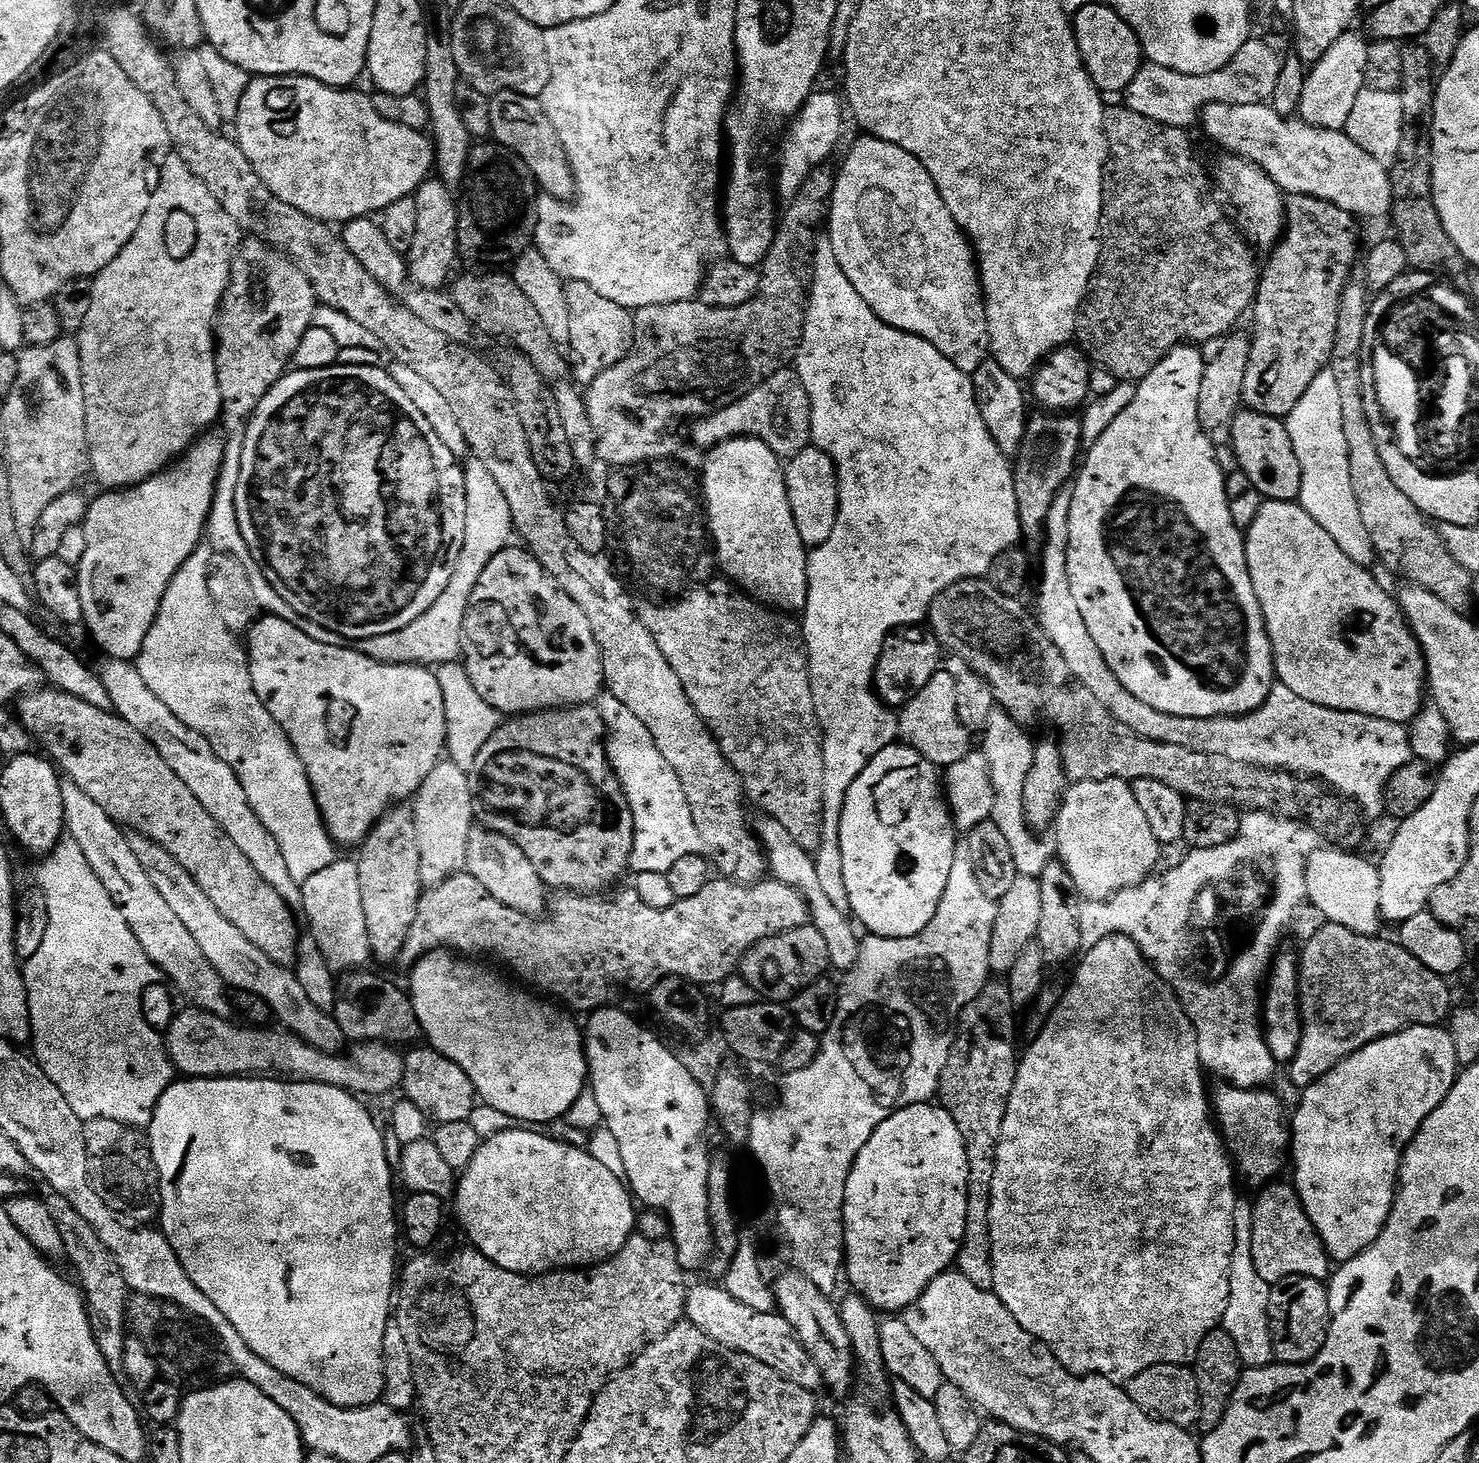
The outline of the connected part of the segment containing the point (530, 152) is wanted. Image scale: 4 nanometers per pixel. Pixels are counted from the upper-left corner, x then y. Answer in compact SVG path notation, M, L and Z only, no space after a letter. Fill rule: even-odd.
M517 92L495 93L490 99L490 126L495 143L522 158L543 195L557 198L575 197L576 179L566 158L566 150L554 126L550 126L550 118L546 118L544 108L537 97L520 96Z

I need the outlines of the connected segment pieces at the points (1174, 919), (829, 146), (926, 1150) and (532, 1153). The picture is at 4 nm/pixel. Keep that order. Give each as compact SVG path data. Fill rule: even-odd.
M1248 810L1241 815L1240 833L1226 846L1191 849L1181 864L1176 864L1165 876L1153 875L1133 888L1124 888L1118 895L1108 900L1089 900L1086 904L1086 923L1082 928L1082 944L1085 949L1092 948L1107 936L1126 936L1142 950L1148 963L1155 968L1162 980L1170 985L1185 1014L1196 1031L1198 1054L1205 1073L1214 1075L1225 1085L1234 1088L1263 1089L1276 1076L1278 1062L1270 1054L1268 1038L1264 1035L1262 1023L1262 985L1274 963L1274 957L1282 942L1278 932L1282 931L1294 906L1303 909L1308 895L1306 894L1306 862L1308 856L1317 852L1322 846L1322 836L1311 824L1299 819L1290 820L1287 816L1277 816L1275 812L1258 812ZM1258 850L1264 850L1264 860L1274 860L1278 870L1278 898L1276 906L1270 908L1260 936L1254 948L1244 954L1230 978L1222 984L1222 992L1202 990L1194 986L1180 984L1178 972L1178 944L1182 942L1186 912L1190 904L1210 876L1226 876L1240 860L1246 856L1256 856ZM1178 986L1180 988L1178 989ZM1228 990L1228 992L1226 992ZM1234 990L1234 992L1232 992Z
M813 91L812 97L804 103L804 109L795 116L795 118L787 125L788 133L784 136L784 141L780 144L780 173L775 173L774 184L784 198L791 198L798 194L800 187L806 182L806 178L810 178L810 174L814 169L827 165L828 159L832 156L832 151L836 148L836 143L840 140L840 135L844 132L844 112L846 116L846 108L842 103L841 97L835 96L832 92Z
M935 1103L911 1104L893 1112L862 1146L844 1194L844 1262L846 1280L880 1314L900 1314L915 1304L934 1278L956 1263L966 1230L968 1163L962 1133L954 1118Z
M514 1126L481 1143L468 1168L459 1173L454 1205L456 1220L468 1235L467 1243L490 1262L523 1276L591 1268L609 1260L632 1235L638 1215L634 1197L624 1180L614 1178L606 1166L594 1162L583 1147L566 1144L551 1134Z

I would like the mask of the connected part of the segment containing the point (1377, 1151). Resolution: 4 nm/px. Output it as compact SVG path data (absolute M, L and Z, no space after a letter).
M1415 1024L1412 1028L1402 1029L1398 1034L1390 1034L1386 1038L1378 1038L1374 1042L1362 1046L1362 1050L1358 1050L1342 1062L1338 1062L1338 1066L1331 1068L1326 1075L1318 1078L1312 1085L1299 1093L1300 1105L1297 1106L1296 1113L1293 1116L1291 1113L1290 1116L1290 1168L1292 1164L1293 1170L1296 1171L1294 1187L1300 1196L1302 1206L1306 1210L1314 1230L1322 1238L1329 1257L1333 1261L1352 1260L1358 1254L1362 1254L1362 1250L1370 1247L1378 1238L1378 1234L1382 1234L1382 1230L1390 1218L1392 1204L1396 1200L1400 1163L1404 1157L1404 1152L1408 1148L1408 1143L1418 1134L1422 1122L1426 1122L1426 1118L1430 1113L1438 1110L1438 1106L1454 1086L1457 1075L1458 1065L1454 1054L1454 1041L1450 1038L1447 1027Z

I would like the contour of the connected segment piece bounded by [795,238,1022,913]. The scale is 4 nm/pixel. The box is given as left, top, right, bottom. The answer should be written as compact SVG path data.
M822 238L816 243L814 270L812 271L812 291L808 294L808 313L806 314L804 330L806 334L802 338L800 347L801 349L807 350L807 348L811 346L812 340L814 340L814 368L805 369L801 365L797 365L795 369L797 374L802 378L802 386L806 386L806 394L810 394L810 406L812 407L812 444L815 445L815 447L822 449L823 452L831 458L836 467L836 477L838 478L838 518L834 522L834 530L830 534L830 538L826 538L825 543L820 543L817 548L809 551L808 597L806 598L806 606L802 613L802 631L804 634L804 646L808 649L808 673L812 679L814 710L816 711L816 717L820 723L820 730L824 742L824 769L822 770L822 814L824 815L824 821L822 822L820 844L816 848L814 859L817 866L819 884L822 885L823 893L826 894L826 898L830 898L830 901L834 902L834 905L836 905L838 910L842 913L847 913L849 911L848 895L846 894L846 878L842 874L842 846L840 845L840 819L842 818L842 810L846 806L846 794L850 790L850 786L854 786L854 778L858 778L858 774L862 774L862 770L866 770L868 763L872 761L882 749L887 748L889 744L893 743L898 736L897 713L889 708L874 691L876 664L879 662L880 655L884 649L884 641L888 639L891 633L903 627L911 627L923 623L928 609L931 608L932 603L934 602L934 598L938 598L938 594L942 594L942 590L954 586L960 580L974 580L987 577L990 566L994 562L994 558L998 558L998 554L1002 554L1002 550L1017 547L1017 545L1021 543L1022 533L1020 531L1020 515L1018 514L1018 498L1016 497L1016 491L1014 490L1014 478L1012 477L1013 465L1010 463L1009 457L1005 456L1002 450L998 450L998 442L994 442L994 438L990 438L990 430L986 430L986 422L982 422L982 414L978 410L978 402L976 401L976 395L974 394L971 375L962 370L958 370L958 366L954 366L954 362L950 362L950 358L946 358L946 354L942 354L937 348L930 346L930 342L926 342L914 334L903 332L894 326L890 326L886 322L882 322L874 314L874 310L870 310L870 306L862 298L862 294L858 294L858 290L854 290L854 285L850 282L850 278L846 278L842 266L838 266L838 258L834 254L834 246L832 245L831 240L827 238Z

